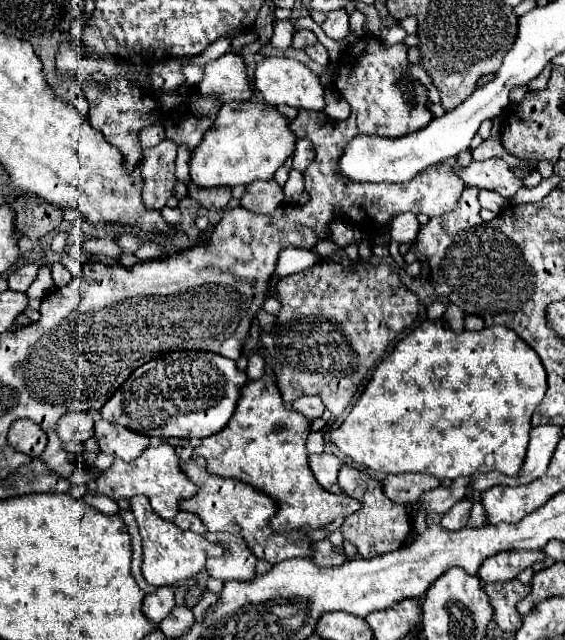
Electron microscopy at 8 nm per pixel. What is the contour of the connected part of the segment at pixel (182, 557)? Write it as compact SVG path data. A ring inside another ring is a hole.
M136 495L130 499L130 511L134 513L142 535L142 549L144 549L142 573L144 573L144 579L154 587L176 585L178 581L186 581L204 567L208 555L220 557L224 553L222 545L210 543L202 535L196 535L192 531L182 531L172 521L158 517L150 507L148 497L144 495Z

